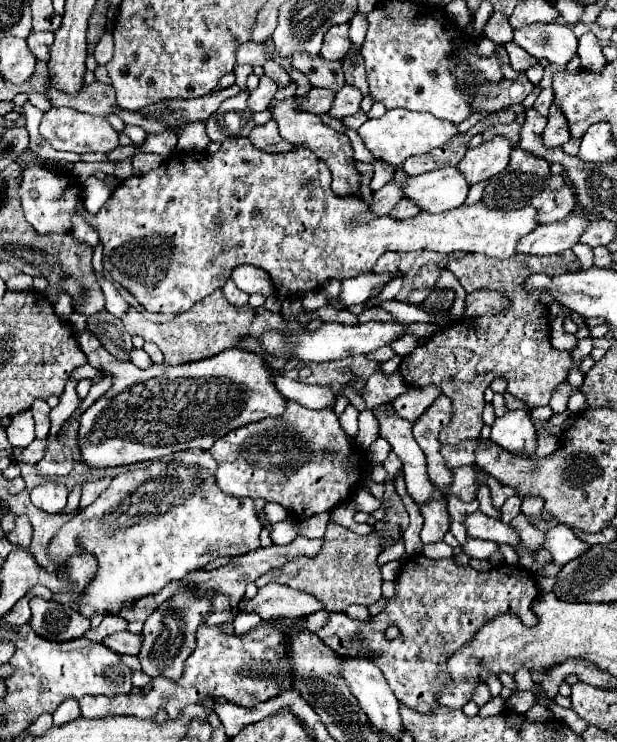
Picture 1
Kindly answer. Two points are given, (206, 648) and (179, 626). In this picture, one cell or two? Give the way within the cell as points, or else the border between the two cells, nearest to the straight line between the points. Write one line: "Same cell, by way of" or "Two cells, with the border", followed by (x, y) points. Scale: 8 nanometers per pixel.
Two cells, with the border (152, 679), (165, 676), (170, 680), (176, 681), (182, 677), (184, 664), (188, 656), (196, 649), (198, 628), (204, 623)

